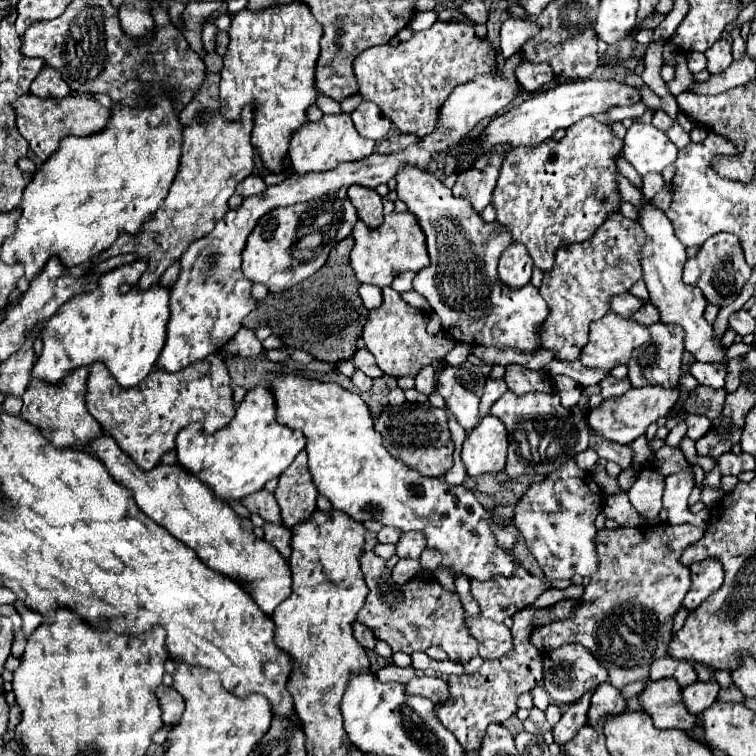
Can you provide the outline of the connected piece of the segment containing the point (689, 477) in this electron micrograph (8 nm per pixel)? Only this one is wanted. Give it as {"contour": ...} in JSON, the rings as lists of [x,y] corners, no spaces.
{"contour":[[[680,471],[666,477],[664,485],[664,507],[660,511],[660,521],[664,523],[692,523],[696,527],[708,526],[710,512],[690,513],[688,511],[688,495],[694,487],[694,473],[692,471]]]}

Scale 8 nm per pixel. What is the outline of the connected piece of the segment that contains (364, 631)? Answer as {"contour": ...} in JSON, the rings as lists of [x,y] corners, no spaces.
{"contour":[[[354,621],[352,623],[352,629],[354,629],[354,637],[356,637],[356,641],[362,645],[362,647],[366,647],[366,649],[374,649],[374,635],[372,635],[372,631],[368,629],[368,627],[364,627],[360,621]]]}

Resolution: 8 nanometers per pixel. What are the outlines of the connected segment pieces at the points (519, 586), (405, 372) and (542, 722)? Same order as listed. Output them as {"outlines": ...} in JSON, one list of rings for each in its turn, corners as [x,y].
{"outlines":[[[[516,559],[516,571],[508,579],[488,579],[488,581],[470,581],[472,597],[482,609],[482,617],[504,621],[512,617],[518,609],[534,603],[544,591],[552,589],[544,577],[528,573],[522,563]]],[[[384,287],[382,295],[384,295],[382,305],[370,311],[368,323],[364,325],[362,331],[362,339],[376,357],[376,363],[384,371],[384,375],[390,375],[394,379],[414,377],[424,365],[430,365],[432,361],[448,355],[448,351],[454,347],[456,341],[444,335],[444,331],[440,331],[438,335],[430,335],[426,331],[426,325],[430,321],[426,311],[410,307],[392,287]]],[[[532,707],[530,711],[530,717],[524,721],[524,731],[532,733],[532,735],[542,735],[544,731],[552,729],[548,723],[546,723],[546,717],[544,717],[544,711]]]]}

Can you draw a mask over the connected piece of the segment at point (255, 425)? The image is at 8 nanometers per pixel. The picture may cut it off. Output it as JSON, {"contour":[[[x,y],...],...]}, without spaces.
{"contour":[[[256,387],[246,393],[244,401],[236,409],[236,417],[232,419],[232,423],[218,429],[216,433],[208,435],[202,431],[202,425],[196,425],[196,423],[184,427],[176,437],[176,457],[182,469],[188,469],[190,475],[194,475],[204,485],[208,485],[218,499],[230,503],[230,501],[242,501],[244,495],[256,493],[264,489],[264,485],[270,479],[280,477],[288,469],[288,465],[294,461],[294,457],[304,449],[304,445],[306,445],[306,439],[300,431],[292,431],[276,421],[276,407],[274,407],[274,397],[270,389]]]}

